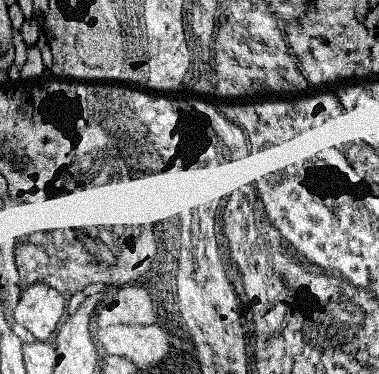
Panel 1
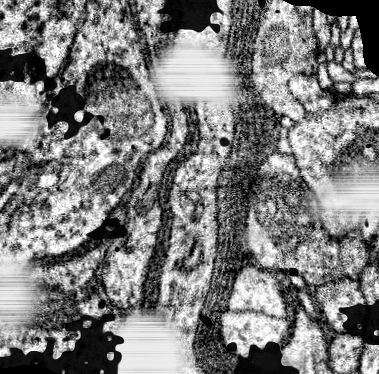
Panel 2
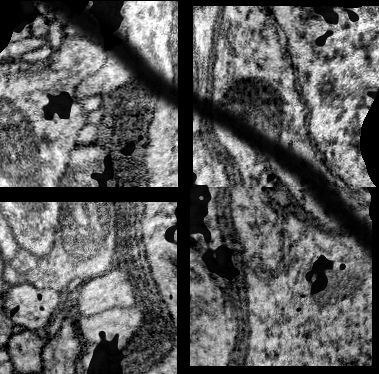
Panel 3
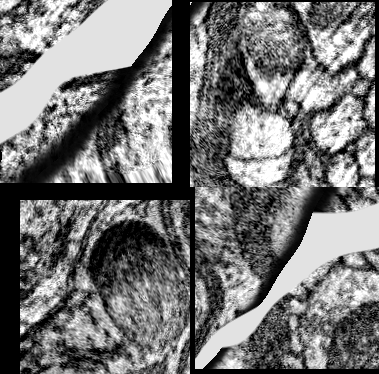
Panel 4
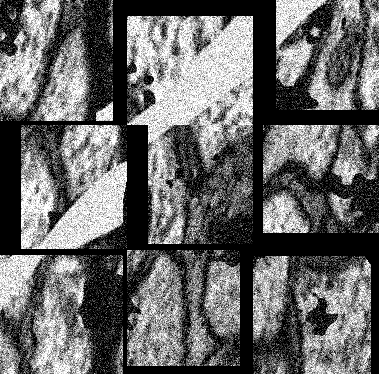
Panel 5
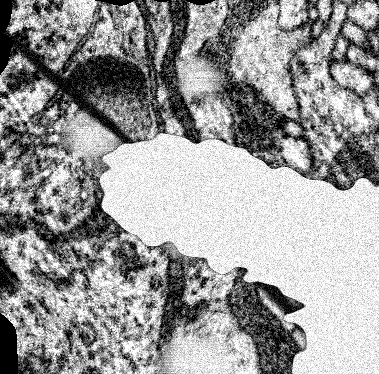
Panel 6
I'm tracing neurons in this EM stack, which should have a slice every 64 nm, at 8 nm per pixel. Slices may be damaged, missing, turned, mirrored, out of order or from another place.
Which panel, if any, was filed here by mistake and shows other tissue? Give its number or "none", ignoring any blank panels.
5

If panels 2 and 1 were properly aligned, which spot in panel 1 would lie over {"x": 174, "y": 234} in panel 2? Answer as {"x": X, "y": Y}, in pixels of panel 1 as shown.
{"x": 209, "y": 240}

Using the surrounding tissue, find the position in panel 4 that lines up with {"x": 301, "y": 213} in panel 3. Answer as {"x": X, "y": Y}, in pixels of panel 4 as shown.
{"x": 99, "y": 79}

